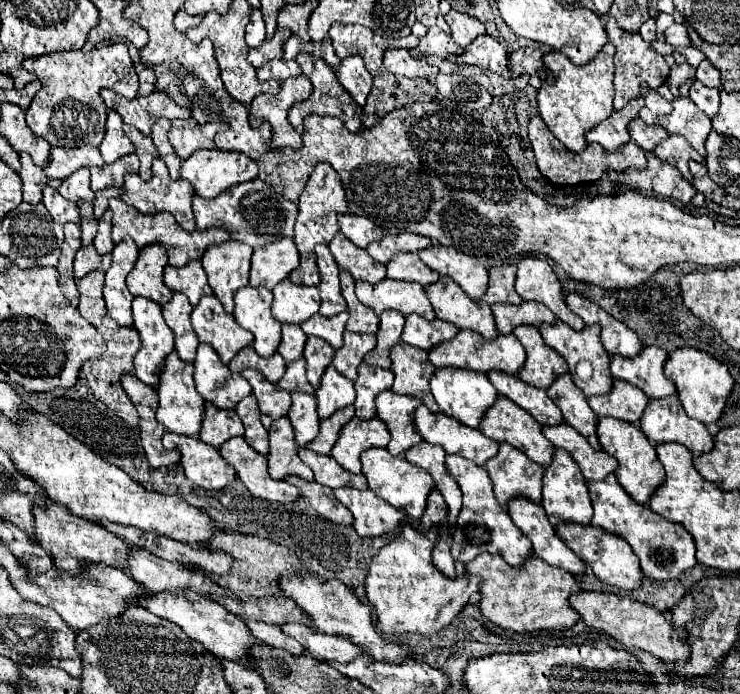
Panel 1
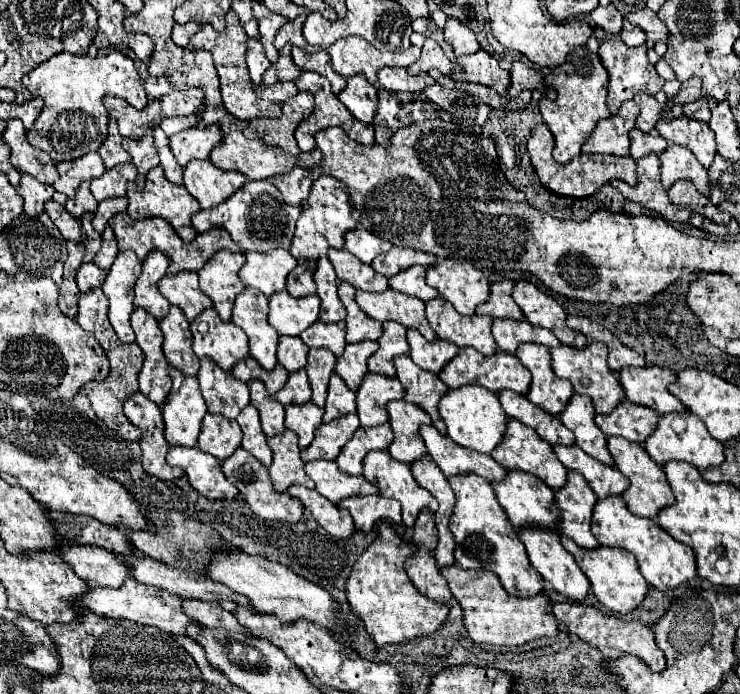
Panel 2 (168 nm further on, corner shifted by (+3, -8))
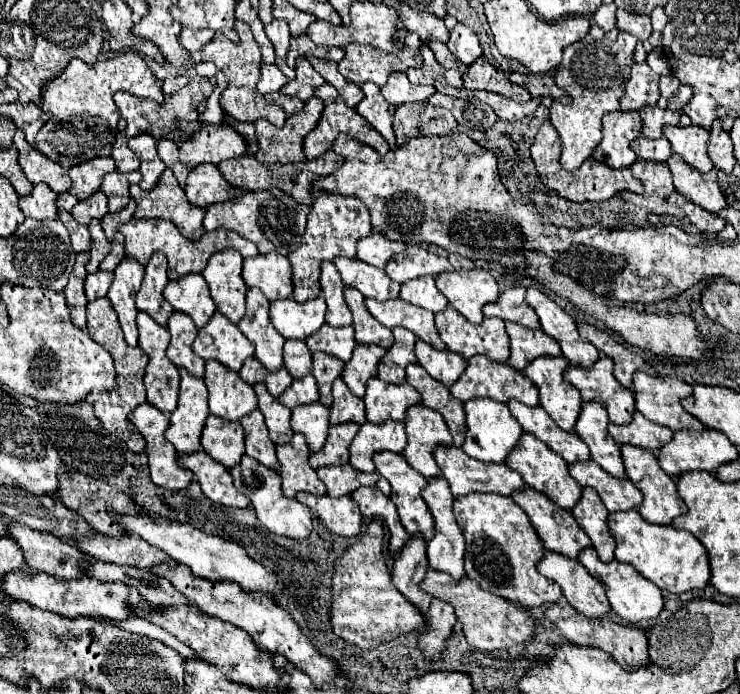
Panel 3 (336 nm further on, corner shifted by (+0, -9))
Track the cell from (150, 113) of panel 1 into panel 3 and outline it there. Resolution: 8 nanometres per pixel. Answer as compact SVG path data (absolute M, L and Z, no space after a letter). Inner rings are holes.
M195 76L187 86L183 86L177 94L165 98L163 104L155 104L153 100L141 100L135 98L131 94L125 92L117 92L115 94L115 104L119 108L121 118L127 120L127 128L125 128L125 136L137 136L143 132L153 134L155 138L173 138L173 140L181 140L181 138L189 138L191 134L195 134L201 124L197 120L197 104L201 100L205 100L215 88L215 80L211 78L203 78L203 76Z

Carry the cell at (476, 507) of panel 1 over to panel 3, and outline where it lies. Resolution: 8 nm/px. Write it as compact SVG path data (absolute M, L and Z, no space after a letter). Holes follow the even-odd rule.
M481 492L457 496L453 514L465 536L465 572L477 580L481 588L517 602L523 608L537 608L543 602L563 598L561 588L537 572L535 564L543 556L541 540L529 518L525 518L523 510L509 496Z

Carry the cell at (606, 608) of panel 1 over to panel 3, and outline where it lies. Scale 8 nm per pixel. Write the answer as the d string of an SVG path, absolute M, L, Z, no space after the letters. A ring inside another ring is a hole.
M559 602L553 604L551 608L547 608L545 616L561 630L561 634L577 644L577 646L591 646L591 648L599 648L607 654L611 654L625 670L639 670L641 666L649 666L651 658L649 658L649 640L647 634L641 628L633 628L633 626L625 626L607 618L587 618L583 614L579 614L571 604L567 602Z

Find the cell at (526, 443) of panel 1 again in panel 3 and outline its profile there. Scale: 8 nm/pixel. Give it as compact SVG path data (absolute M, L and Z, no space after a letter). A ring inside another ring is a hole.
M529 432L521 434L517 446L505 458L505 464L509 464L509 468L519 472L527 486L531 486L539 492L545 492L555 504L559 504L565 510L571 510L577 504L577 500L581 498L583 488L577 486L577 482L573 482L573 478L569 478L567 462L559 454L553 454L553 450L549 450L549 446L545 446L541 440L537 440Z

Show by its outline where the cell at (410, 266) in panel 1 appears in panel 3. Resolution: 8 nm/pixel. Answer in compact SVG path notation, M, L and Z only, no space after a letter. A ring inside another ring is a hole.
M421 276L401 284L399 298L431 312L441 312L447 308L447 298L437 290L433 276Z

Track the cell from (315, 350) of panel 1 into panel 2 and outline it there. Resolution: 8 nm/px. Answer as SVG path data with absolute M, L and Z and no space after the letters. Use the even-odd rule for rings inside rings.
M310 349L306 371L308 371L312 391L314 391L312 401L318 407L324 407L326 393L328 393L328 379L334 371L334 365L336 365L336 355L334 353L330 353L328 349Z

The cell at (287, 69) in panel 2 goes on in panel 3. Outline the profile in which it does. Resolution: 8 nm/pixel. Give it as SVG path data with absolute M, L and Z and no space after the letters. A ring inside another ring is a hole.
M305 56L297 58L297 64L295 64L295 78L289 80L283 88L281 88L281 94L285 96L297 96L301 100L307 100L313 96L313 90L317 86L321 86L325 80L313 70L313 66L309 64L309 60Z

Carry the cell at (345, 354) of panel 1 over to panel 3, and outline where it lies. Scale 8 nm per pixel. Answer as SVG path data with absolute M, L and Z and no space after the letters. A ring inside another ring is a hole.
M355 346L351 360L345 364L345 370L341 374L341 378L345 380L345 384L349 386L349 390L355 396L363 396L365 394L365 384L371 376L377 374L377 364L383 358L387 350L383 346Z

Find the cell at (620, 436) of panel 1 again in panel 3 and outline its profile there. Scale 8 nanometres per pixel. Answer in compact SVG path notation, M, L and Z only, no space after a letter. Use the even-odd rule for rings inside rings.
M621 446L621 454L623 454L623 464L625 464L627 478L643 492L643 502L639 506L639 514L647 522L653 522L653 524L671 524L671 520L675 516L681 516L681 514L687 512L685 502L677 494L677 486L675 486L673 478L669 478L657 466L657 458L655 458L653 452L641 450L639 446Z

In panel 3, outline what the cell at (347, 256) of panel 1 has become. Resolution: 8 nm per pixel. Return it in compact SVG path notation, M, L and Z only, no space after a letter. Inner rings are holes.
M337 256L333 260L337 266L343 284L357 288L365 298L375 298L379 302L395 300L399 296L401 284L395 284L381 268L373 268L359 258L345 258Z

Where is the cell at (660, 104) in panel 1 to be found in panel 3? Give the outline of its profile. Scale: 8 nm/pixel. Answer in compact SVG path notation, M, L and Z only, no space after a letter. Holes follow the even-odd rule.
M643 106L639 110L643 120L641 134L645 138L661 138L665 124L679 124L679 112L673 112L669 108L659 106Z

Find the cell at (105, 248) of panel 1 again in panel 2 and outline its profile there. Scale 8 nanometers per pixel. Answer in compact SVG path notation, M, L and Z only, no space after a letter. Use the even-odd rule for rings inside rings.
M110 225L104 229L102 233L102 249L98 251L94 263L102 269L110 269L110 265L114 263L118 255L118 247L116 247L116 237L114 237L114 231L110 229Z

